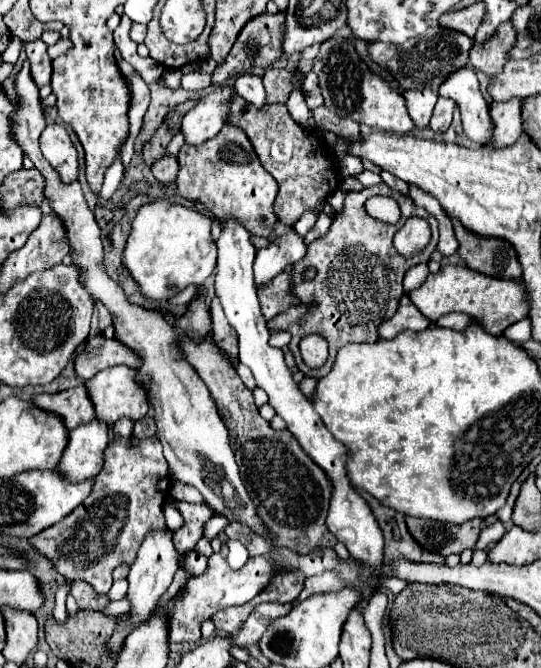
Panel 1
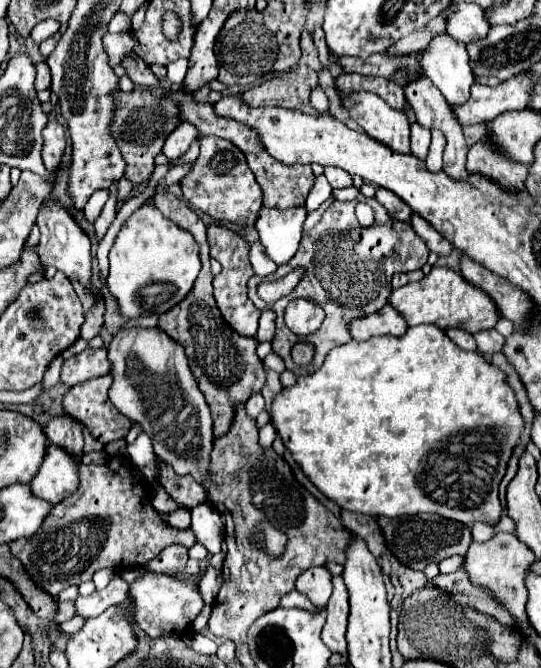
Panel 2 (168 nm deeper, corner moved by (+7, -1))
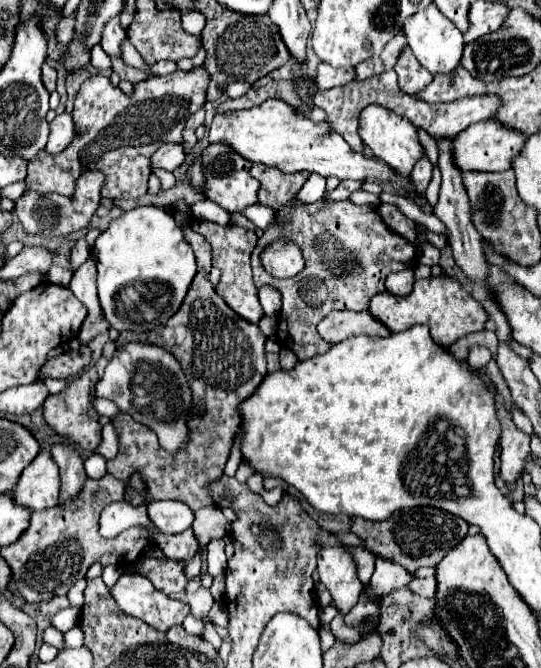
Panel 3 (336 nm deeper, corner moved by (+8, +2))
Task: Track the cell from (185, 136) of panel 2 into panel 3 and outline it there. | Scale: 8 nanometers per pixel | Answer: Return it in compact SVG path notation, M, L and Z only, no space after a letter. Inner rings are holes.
M162 144L154 154L152 154L152 168L164 168L174 172L180 164L184 162L184 150L182 144Z

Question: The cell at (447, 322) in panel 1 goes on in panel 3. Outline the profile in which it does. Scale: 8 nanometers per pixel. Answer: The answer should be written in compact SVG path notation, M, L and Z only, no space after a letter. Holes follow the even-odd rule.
M473 346L469 351L468 363L472 368L480 370L491 360L493 355L485 347Z

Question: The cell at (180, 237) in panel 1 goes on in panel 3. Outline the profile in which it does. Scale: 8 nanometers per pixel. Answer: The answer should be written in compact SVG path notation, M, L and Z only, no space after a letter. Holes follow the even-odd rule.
M138 206L112 220L94 242L94 256L100 306L110 326L120 332L144 332L162 326L180 308L196 276L196 256L174 216L156 206Z

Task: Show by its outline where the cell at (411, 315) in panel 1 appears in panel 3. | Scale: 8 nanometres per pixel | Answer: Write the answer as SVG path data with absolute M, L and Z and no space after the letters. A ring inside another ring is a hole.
M336 310L318 324L318 332L324 340L332 344L342 342L346 338L366 334L366 336L390 336L390 330L374 318L368 310L352 312L352 310Z

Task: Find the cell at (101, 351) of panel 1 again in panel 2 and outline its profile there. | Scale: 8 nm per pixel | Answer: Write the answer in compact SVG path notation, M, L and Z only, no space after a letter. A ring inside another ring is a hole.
M85 349L83 353L65 359L61 367L61 381L65 385L77 385L93 377L101 377L109 373L109 359L107 359L107 349Z

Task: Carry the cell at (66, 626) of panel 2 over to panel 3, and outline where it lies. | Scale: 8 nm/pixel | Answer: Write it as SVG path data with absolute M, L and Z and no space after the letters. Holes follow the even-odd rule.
M49 626L44 631L43 641L50 645L53 645L59 650L64 648L64 635L52 626Z

